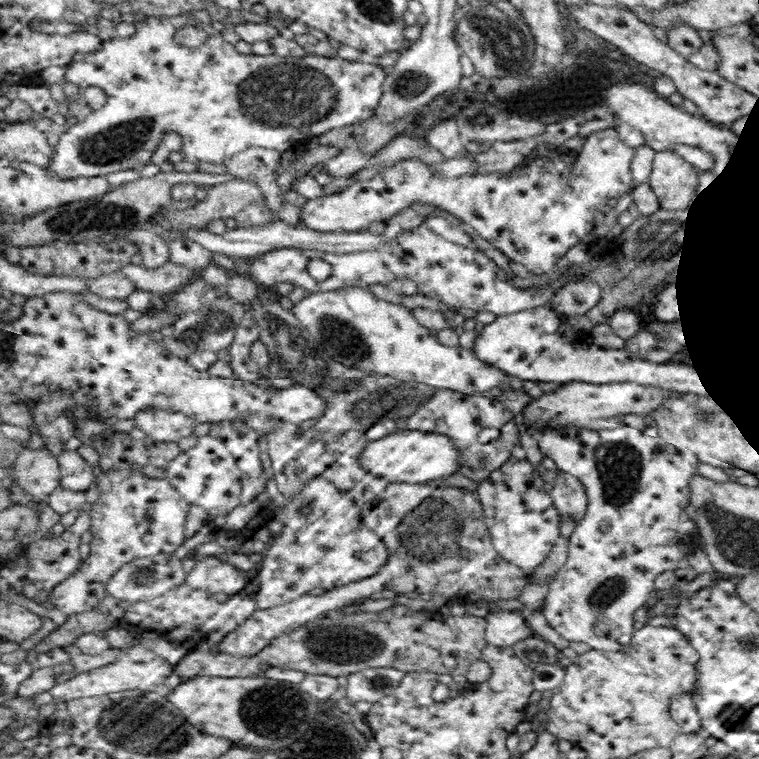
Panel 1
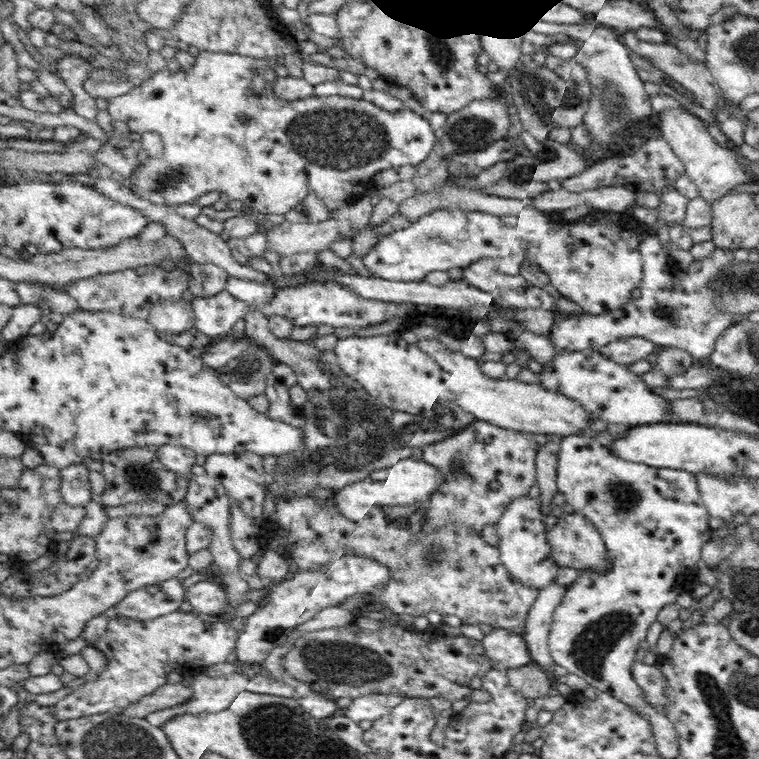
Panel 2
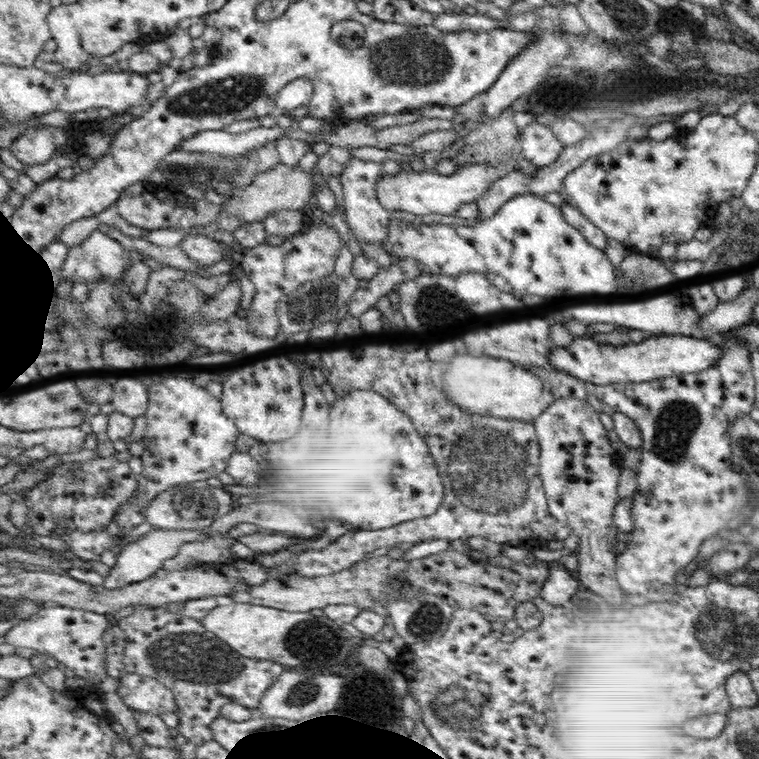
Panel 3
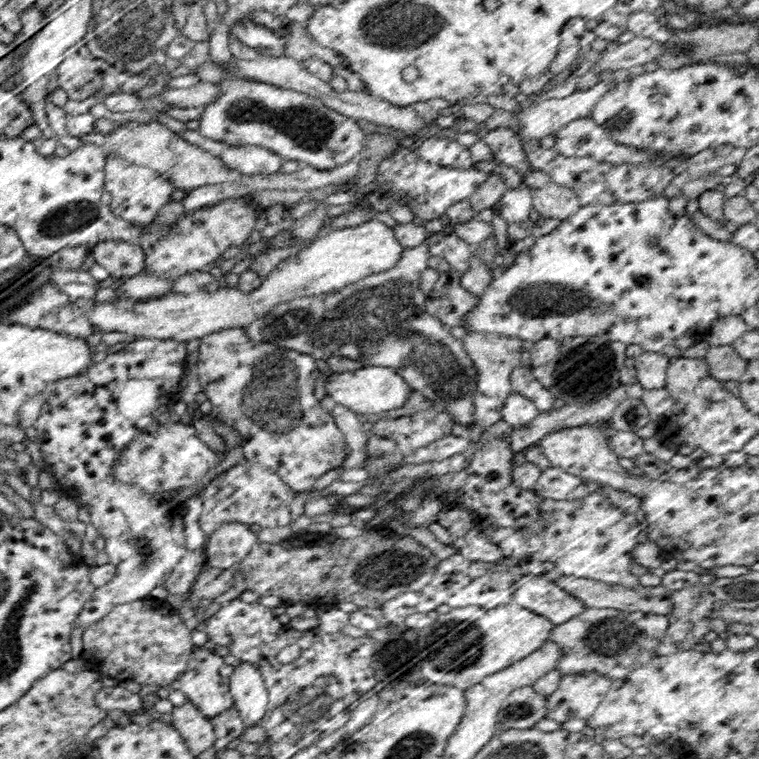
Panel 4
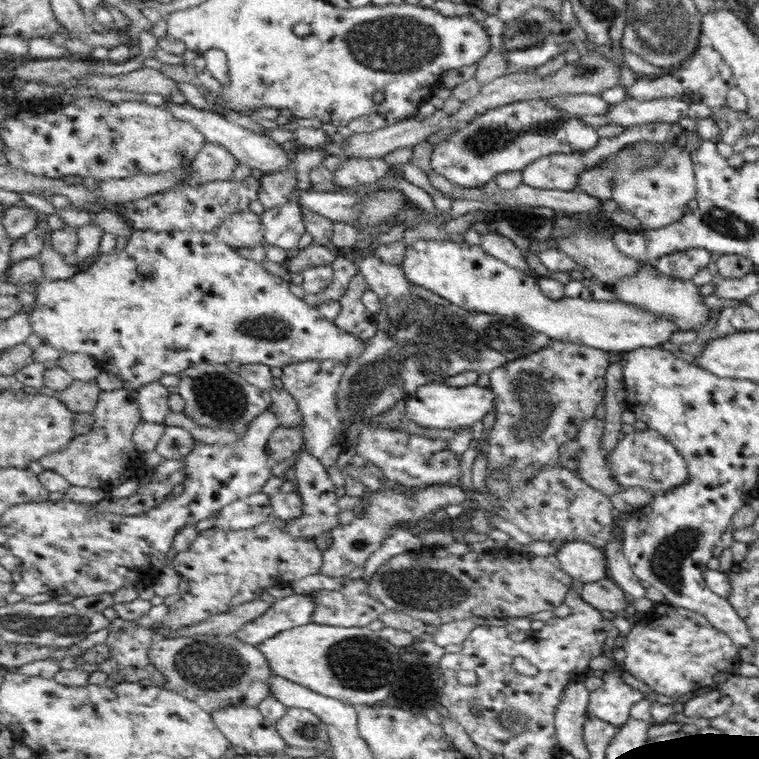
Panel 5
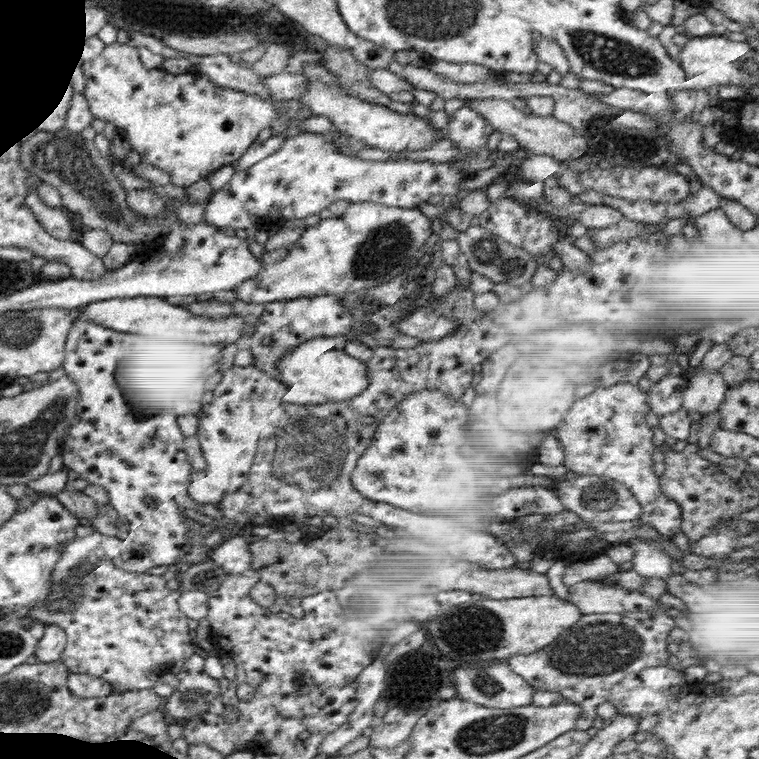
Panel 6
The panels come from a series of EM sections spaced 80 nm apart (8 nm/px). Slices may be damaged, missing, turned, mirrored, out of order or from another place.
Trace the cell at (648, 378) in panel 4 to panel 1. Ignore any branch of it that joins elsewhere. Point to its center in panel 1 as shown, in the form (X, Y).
(78, 475)

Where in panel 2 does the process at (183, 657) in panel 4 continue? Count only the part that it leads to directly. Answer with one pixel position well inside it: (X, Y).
(597, 741)

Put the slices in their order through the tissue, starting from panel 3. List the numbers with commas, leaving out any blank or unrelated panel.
3, 6, 1, 2, 5, 4

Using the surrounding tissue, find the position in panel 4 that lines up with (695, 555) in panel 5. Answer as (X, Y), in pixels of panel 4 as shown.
(118, 548)

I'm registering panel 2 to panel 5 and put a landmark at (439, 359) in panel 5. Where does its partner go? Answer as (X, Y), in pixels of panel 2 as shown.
(365, 455)

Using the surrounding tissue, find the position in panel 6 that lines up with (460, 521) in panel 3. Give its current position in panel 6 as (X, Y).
(335, 502)

